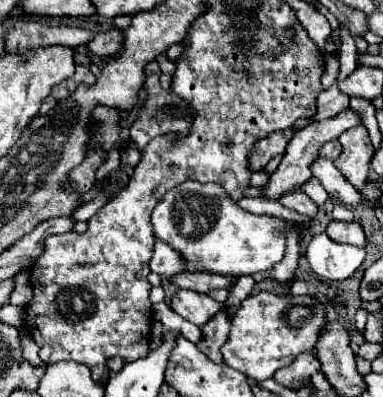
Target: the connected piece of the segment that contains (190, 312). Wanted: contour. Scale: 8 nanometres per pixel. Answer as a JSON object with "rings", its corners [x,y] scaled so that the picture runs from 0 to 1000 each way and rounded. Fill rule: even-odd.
{"rings":[[[462,730],[446,751],[446,776],[499,816],[525,826],[535,811],[546,811],[546,801],[556,801],[556,791],[567,791],[567,781],[577,781],[577,766],[535,741]]]}

